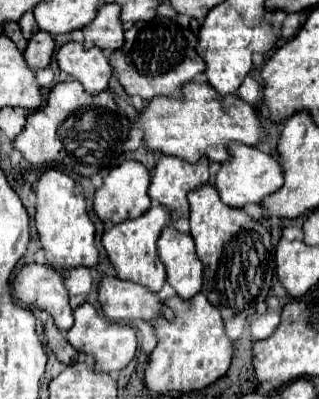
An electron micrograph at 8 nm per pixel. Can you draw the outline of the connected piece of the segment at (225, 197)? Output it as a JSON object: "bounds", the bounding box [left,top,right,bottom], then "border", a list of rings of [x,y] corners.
{"bounds":[216,143,284,207],"border":[[[230,143],[230,161],[222,163],[222,169],[216,175],[216,189],[220,193],[220,199],[230,207],[244,207],[248,203],[262,203],[268,195],[276,193],[284,185],[284,171],[280,163],[272,157],[262,153],[256,147],[242,145],[242,143]]]}

